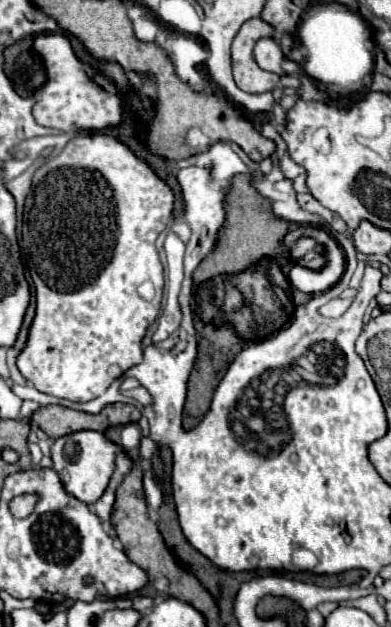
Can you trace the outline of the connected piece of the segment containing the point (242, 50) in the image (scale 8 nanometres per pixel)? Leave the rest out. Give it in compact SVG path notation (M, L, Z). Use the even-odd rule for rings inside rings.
M252 19L252 21L246 21L240 27L238 35L234 37L232 73L234 73L236 85L246 93L272 91L280 81L280 77L276 73L260 69L252 57L252 49L256 45L256 41L260 37L268 37L266 33L272 33L272 29L268 29L268 25L264 25L264 21Z

